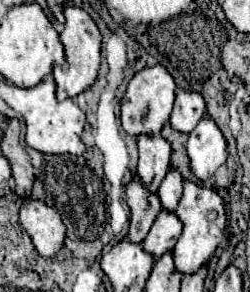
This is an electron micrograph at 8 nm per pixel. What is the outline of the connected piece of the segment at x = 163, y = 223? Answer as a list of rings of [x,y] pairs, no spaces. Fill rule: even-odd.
[[[160,213],[150,233],[142,241],[142,247],[148,255],[152,255],[154,261],[158,261],[164,253],[174,249],[180,233],[182,233],[182,221],[178,221],[174,213]]]

